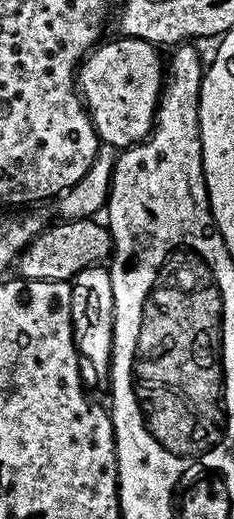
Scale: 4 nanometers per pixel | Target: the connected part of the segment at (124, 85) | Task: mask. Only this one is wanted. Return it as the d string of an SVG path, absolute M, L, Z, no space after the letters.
M117 37L111 43L99 42L98 46L82 61L78 69L76 82L90 120L98 130L99 140L115 149L125 149L142 142L153 132L154 120L158 114L158 101L162 98L164 82L164 59L159 48L148 41Z

